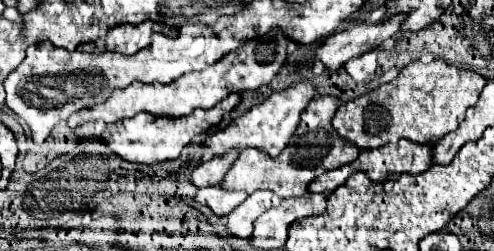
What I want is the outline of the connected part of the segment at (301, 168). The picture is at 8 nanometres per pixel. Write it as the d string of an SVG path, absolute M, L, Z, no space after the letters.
M319 95L301 115L301 125L297 127L295 139L279 153L277 159L265 159L265 153L243 149L239 159L233 163L231 171L223 177L223 187L229 191L247 191L253 193L257 189L271 189L281 197L303 197L309 193L309 183L329 169L337 169L345 163L355 161L359 157L359 149L349 145L349 141L341 141L337 131L333 129L333 113L339 107L339 97L335 95Z

